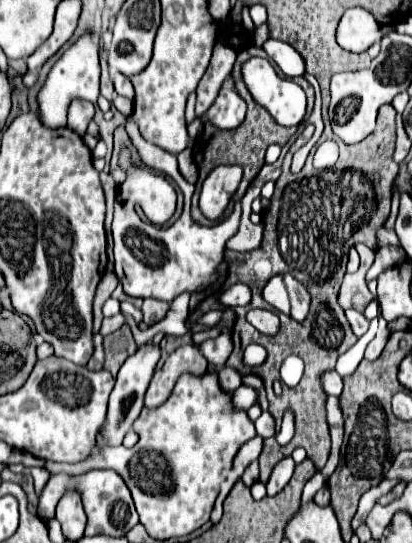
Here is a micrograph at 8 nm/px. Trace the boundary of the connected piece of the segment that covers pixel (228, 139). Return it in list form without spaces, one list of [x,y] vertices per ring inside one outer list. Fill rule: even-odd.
[[[235,63],[233,67],[233,73],[235,77],[235,83],[237,83],[237,89],[241,93],[241,97],[247,101],[247,117],[245,121],[237,127],[237,129],[231,129],[231,131],[219,131],[219,129],[213,129],[213,125],[207,125],[203,127],[203,133],[199,135],[195,147],[193,147],[193,157],[197,159],[197,167],[199,167],[199,181],[203,181],[211,169],[219,167],[219,165],[241,165],[243,167],[243,179],[239,183],[239,189],[235,193],[235,199],[241,199],[243,193],[247,191],[249,183],[255,179],[255,175],[259,173],[259,169],[263,167],[265,163],[265,149],[271,145],[271,143],[279,143],[279,145],[285,145],[287,139],[295,133],[295,129],[287,129],[283,125],[279,125],[265,107],[261,107],[259,103],[253,101],[253,97],[249,95],[245,83],[241,81],[241,75],[239,75],[239,65]],[[209,129],[213,129],[211,137],[209,137]]]

